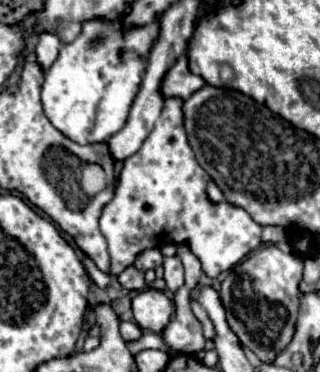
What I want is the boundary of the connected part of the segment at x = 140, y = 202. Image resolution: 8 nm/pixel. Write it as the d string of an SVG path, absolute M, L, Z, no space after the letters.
M167 98L165 100L165 106L163 106L163 112L159 116L159 120L155 122L155 128L151 130L151 134L147 136L147 140L143 142L143 146L139 148L139 152L135 152L133 156L129 156L123 164L123 170L119 174L119 182L117 182L117 188L115 188L115 196L111 202L105 204L101 216L99 216L99 230L101 234L105 236L107 240L107 246L109 246L109 256L111 256L111 274L121 274L127 266L131 266L135 262L135 258L147 250L147 248L161 248L163 244L183 244L187 242L187 246L193 250L193 254L201 260L201 266L203 266L203 272L209 276L209 278L217 278L221 272L229 270L231 266L239 264L249 252L253 252L255 248L261 246L261 226L257 222L253 222L253 218L249 218L249 214L245 214L245 210L237 208L237 206L229 206L227 202L221 202L221 204L213 204L207 194L205 194L205 188L207 188L207 182L209 182L209 176L205 174L205 170L201 170L201 166L197 164L197 160L193 158L193 150L189 150L189 144L187 144L187 138L185 138L185 128L181 126L181 98Z

